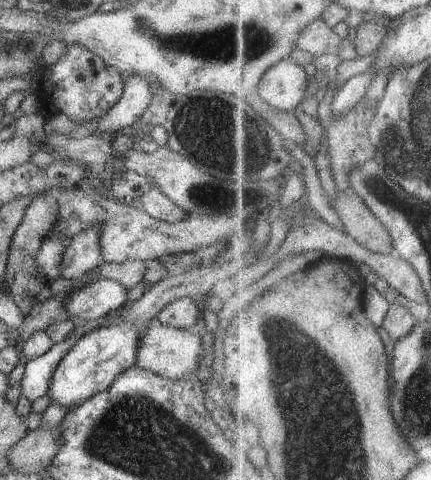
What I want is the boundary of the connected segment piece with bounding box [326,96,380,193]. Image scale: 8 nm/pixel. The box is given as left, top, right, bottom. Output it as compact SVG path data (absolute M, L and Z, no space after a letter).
M366 96L347 115L335 117L334 122L326 131L329 133L329 150L331 168L337 183L339 192L350 193L354 186L351 180L353 171L361 165L366 165L376 157L375 144L371 142L370 132L372 122L377 116L379 104L374 108L368 108L364 104Z

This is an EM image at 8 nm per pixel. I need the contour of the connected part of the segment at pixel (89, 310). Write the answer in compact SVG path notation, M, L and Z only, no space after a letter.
M100 278L79 291L72 292L67 303L69 319L82 318L96 323L111 310L118 310L127 304L129 290L111 279Z

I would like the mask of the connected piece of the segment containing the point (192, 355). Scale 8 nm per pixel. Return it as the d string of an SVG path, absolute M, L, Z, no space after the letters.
M155 317L142 336L135 367L166 379L188 379L196 375L202 358L203 343L198 332L162 325Z

